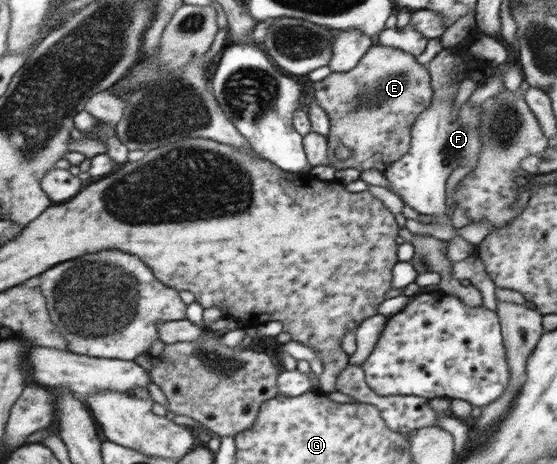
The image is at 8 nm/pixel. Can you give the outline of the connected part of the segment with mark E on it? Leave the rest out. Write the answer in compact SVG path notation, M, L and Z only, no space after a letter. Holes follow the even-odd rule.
M379 44L371 45L351 70L348 70L347 72L332 72L322 80L315 81L313 83L314 101L325 111L325 114L329 116L329 132L326 134L326 146L328 147L329 156L327 157L327 160L325 160L324 164L321 164L321 167L330 166L330 168L334 168L334 170L356 168L359 171L375 168L375 170L382 172L387 166L391 166L391 164L398 161L399 157L402 157L403 154L410 149L409 130L411 130L411 127L413 126L415 117L429 106L432 92L433 89L430 86L429 69L425 65L417 63L414 55ZM337 146L345 146L345 148L349 148L349 150L351 150L347 159L337 159L335 157L333 151Z

